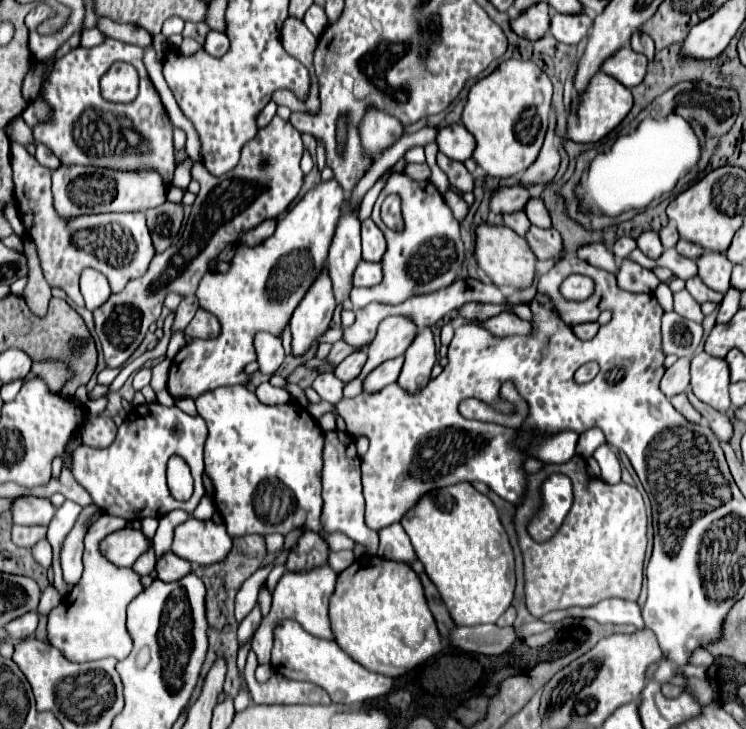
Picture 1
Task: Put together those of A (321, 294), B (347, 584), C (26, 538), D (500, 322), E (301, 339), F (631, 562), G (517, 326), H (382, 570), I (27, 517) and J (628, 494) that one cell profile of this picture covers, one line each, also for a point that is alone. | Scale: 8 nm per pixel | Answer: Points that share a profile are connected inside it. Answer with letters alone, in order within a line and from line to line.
A E
B H
C
D G
F J
I

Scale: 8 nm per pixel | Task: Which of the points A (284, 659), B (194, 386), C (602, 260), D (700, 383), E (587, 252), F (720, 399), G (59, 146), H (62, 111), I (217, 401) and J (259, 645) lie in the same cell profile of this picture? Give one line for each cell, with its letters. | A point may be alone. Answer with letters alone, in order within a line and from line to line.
A
B
C E
D F
G H
I
J

